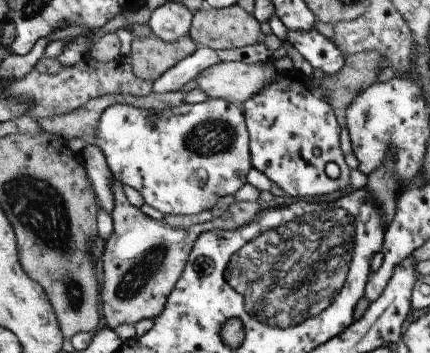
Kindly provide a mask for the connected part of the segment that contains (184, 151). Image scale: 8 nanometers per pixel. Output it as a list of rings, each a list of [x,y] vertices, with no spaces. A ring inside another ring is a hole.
[[[222,98],[206,99],[197,104],[182,104],[171,108],[158,109],[138,109],[128,104],[114,104],[105,109],[105,112],[100,116],[98,127],[96,130],[97,143],[102,153],[105,155],[108,167],[113,173],[114,180],[122,183],[122,185],[132,186],[136,191],[139,191],[144,197],[148,205],[158,209],[160,213],[166,215],[188,215],[197,214],[206,210],[210,210],[216,203],[219,197],[223,195],[235,195],[235,193],[247,183],[248,172],[253,168],[251,155],[249,150],[249,133],[245,122],[244,111],[241,111],[229,101]]]

